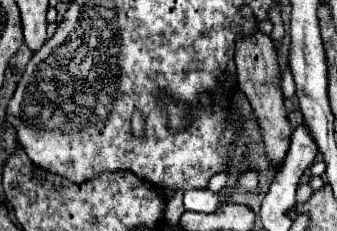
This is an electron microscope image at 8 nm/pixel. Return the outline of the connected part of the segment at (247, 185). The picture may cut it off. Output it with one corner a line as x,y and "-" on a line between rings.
245,169
245,171
241,173
239,183
237,183
237,191
243,191
243,193
245,193
245,191
255,191
257,183
259,183
257,171
255,171
255,169

